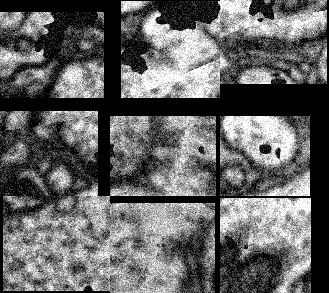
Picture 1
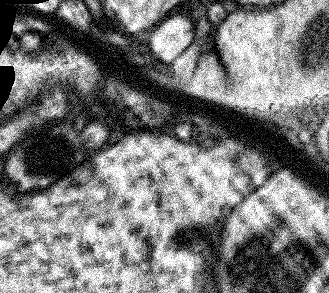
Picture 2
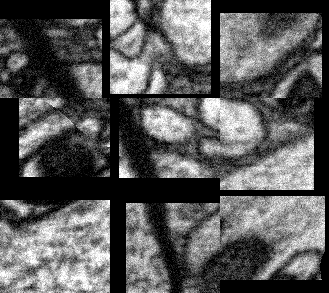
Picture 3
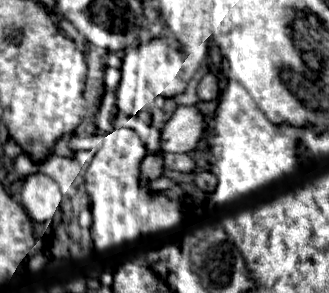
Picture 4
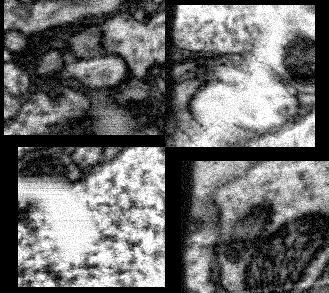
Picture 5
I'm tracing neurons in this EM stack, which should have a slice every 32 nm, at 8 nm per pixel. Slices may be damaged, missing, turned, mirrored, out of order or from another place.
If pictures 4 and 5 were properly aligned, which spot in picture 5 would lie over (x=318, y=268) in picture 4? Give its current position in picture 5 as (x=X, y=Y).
(x=38, y=271)

